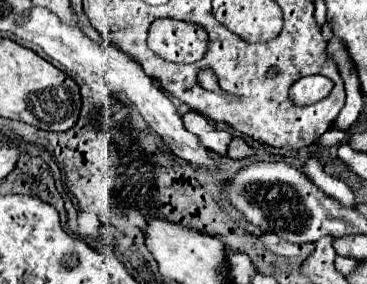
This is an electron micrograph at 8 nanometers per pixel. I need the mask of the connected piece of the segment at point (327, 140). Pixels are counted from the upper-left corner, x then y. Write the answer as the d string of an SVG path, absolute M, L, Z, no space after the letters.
M332 128L326 131L319 139L318 144L322 147L331 147L340 144L348 135L348 131Z

